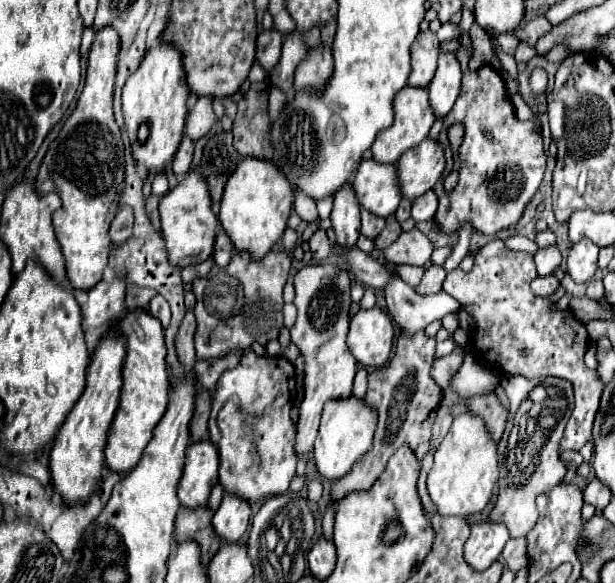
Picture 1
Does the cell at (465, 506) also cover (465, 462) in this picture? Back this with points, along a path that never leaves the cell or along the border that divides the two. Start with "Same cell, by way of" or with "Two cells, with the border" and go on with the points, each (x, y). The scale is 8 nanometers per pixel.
Same cell, by way of (466, 484)

